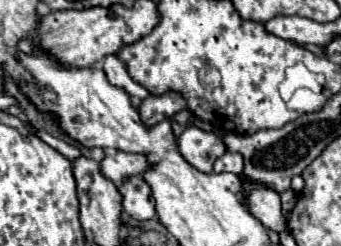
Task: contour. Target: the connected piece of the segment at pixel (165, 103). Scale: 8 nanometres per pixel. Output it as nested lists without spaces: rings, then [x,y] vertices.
[[[166,91],[162,95],[148,95],[140,105],[140,119],[152,127],[154,123],[160,123],[162,119],[170,119],[176,113],[188,109],[186,97],[178,91]]]

